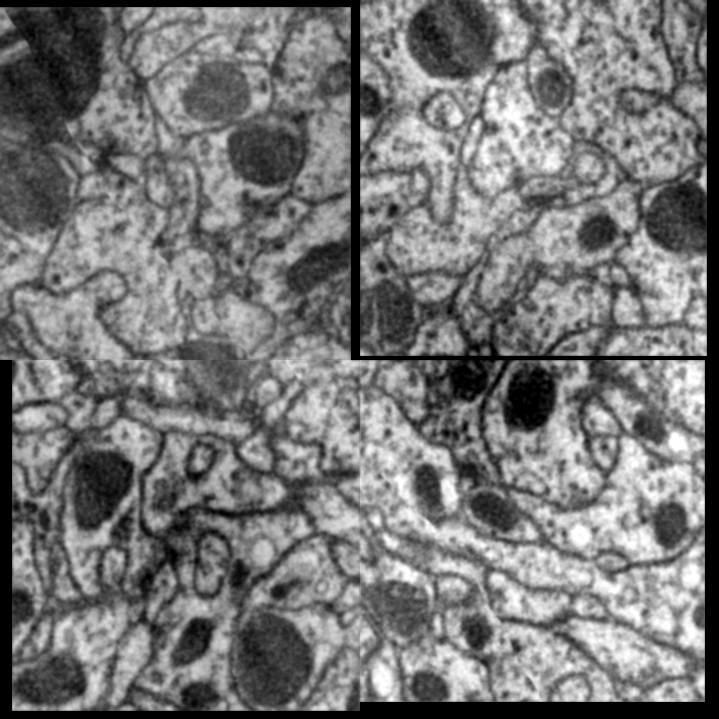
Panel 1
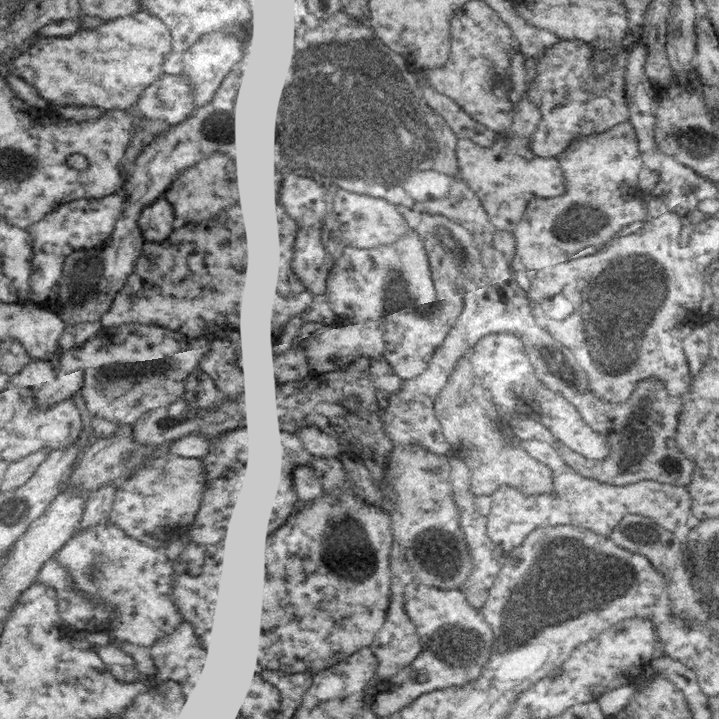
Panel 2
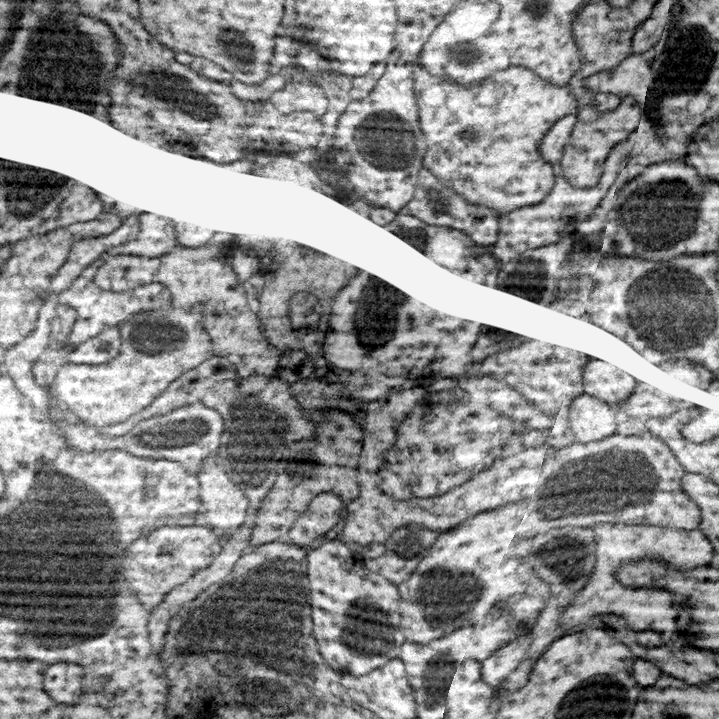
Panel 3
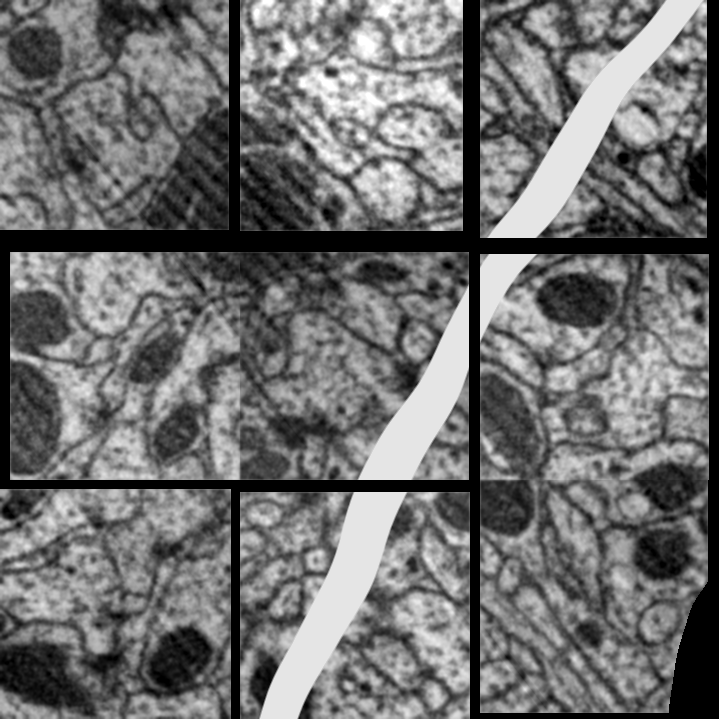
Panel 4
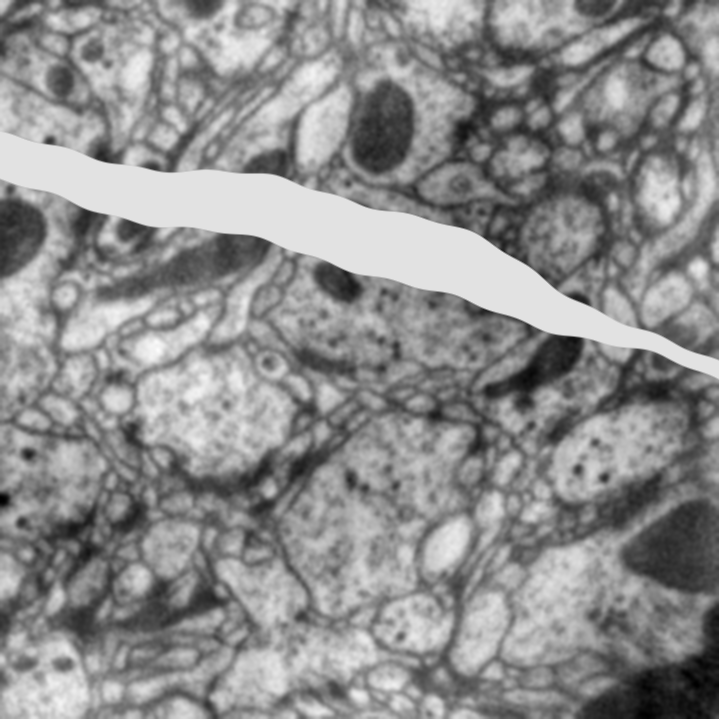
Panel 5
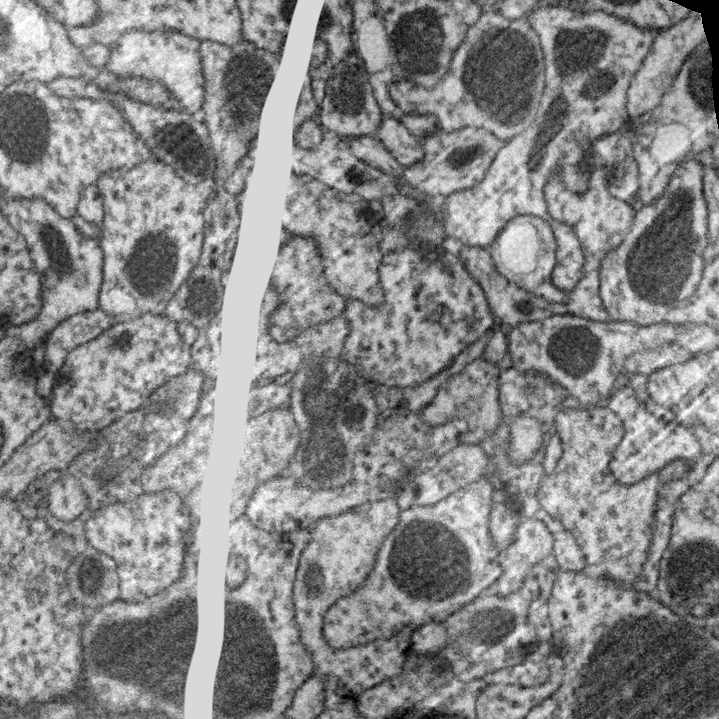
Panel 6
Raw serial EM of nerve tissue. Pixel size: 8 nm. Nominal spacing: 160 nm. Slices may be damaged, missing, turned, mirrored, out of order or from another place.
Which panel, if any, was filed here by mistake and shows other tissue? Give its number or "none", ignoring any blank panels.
5

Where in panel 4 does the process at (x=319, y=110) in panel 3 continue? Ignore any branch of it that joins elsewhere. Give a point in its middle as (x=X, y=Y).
(x=157, y=63)

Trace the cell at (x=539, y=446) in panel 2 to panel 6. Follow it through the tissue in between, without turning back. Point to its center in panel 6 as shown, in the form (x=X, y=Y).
(x=145, y=537)

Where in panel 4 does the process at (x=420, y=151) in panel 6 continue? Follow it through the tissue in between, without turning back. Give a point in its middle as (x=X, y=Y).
(x=415, y=341)

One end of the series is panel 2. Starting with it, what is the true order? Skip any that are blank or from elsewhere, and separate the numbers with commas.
2, 4, 1, 6, 3

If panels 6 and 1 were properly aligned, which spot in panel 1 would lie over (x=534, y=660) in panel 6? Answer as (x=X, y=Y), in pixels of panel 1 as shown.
(x=163, y=66)

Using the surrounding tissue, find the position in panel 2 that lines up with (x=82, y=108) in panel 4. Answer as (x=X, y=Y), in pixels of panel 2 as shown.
(x=502, y=44)

